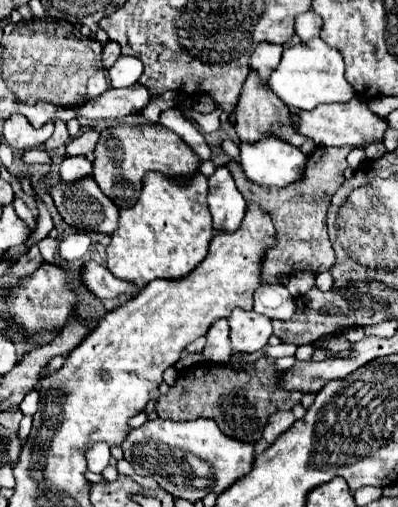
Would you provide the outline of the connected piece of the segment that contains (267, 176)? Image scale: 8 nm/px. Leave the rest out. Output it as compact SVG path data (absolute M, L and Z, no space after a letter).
M267 133L255 143L241 141L239 149L241 149L241 167L243 167L245 175L257 185L263 185L263 187L285 187L289 183L295 183L297 177L303 177L307 155L299 147L293 147L291 143L279 139L277 135Z

